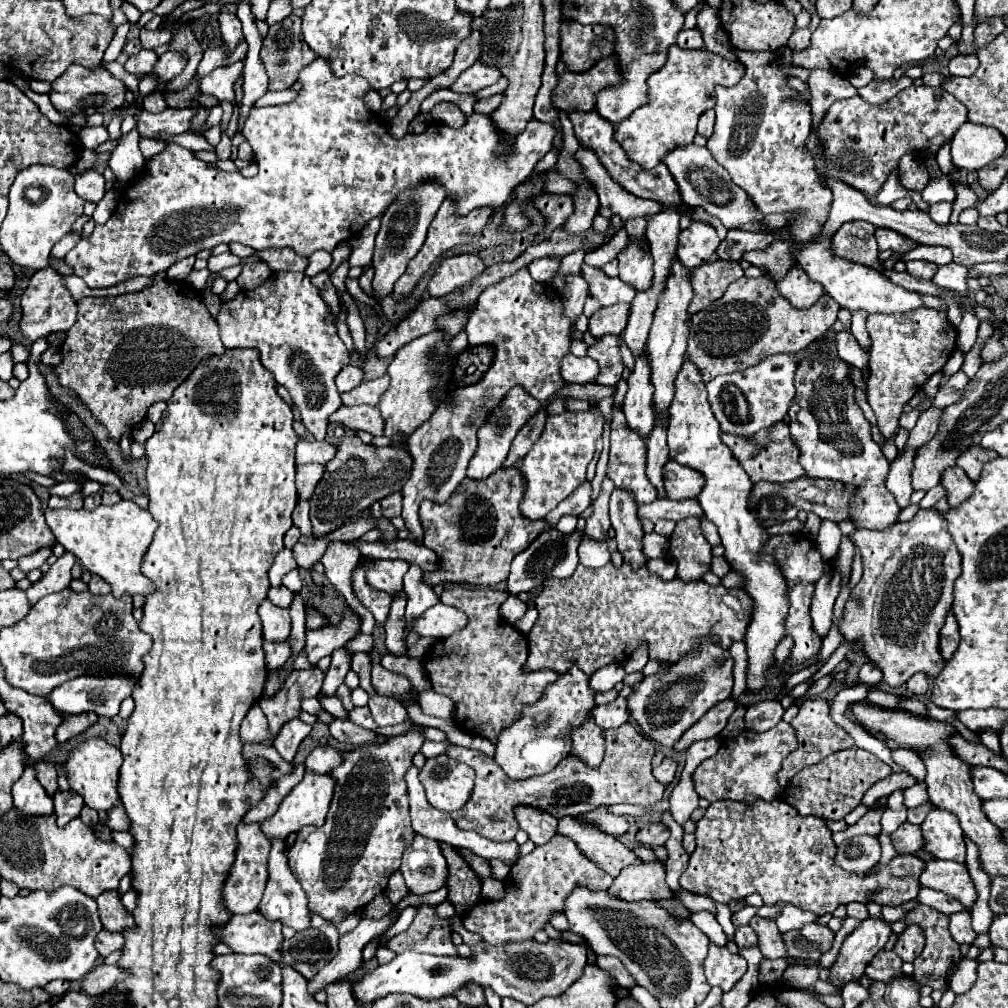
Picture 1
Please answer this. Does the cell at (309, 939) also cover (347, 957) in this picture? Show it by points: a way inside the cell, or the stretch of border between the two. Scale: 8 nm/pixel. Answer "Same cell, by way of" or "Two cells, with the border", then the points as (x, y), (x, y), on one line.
Two cells, with the border (307, 980), (311, 980), (323, 968), (323, 965), (328, 964), (336, 956), (339, 952), (339, 939), (341, 935)

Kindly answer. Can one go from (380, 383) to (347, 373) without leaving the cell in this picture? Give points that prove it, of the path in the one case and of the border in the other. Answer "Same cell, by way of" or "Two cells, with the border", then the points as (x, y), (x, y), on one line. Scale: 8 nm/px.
Two cells, with the border (341, 393), (354, 390), (354, 388), (357, 388), (365, 379)

